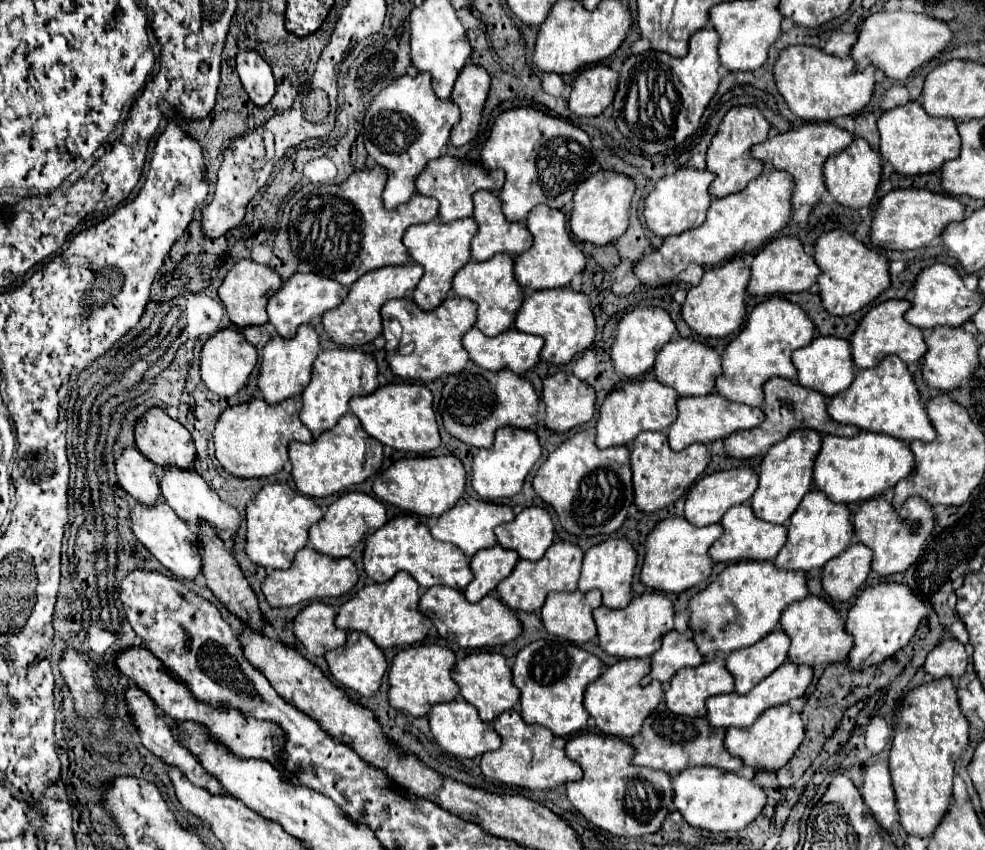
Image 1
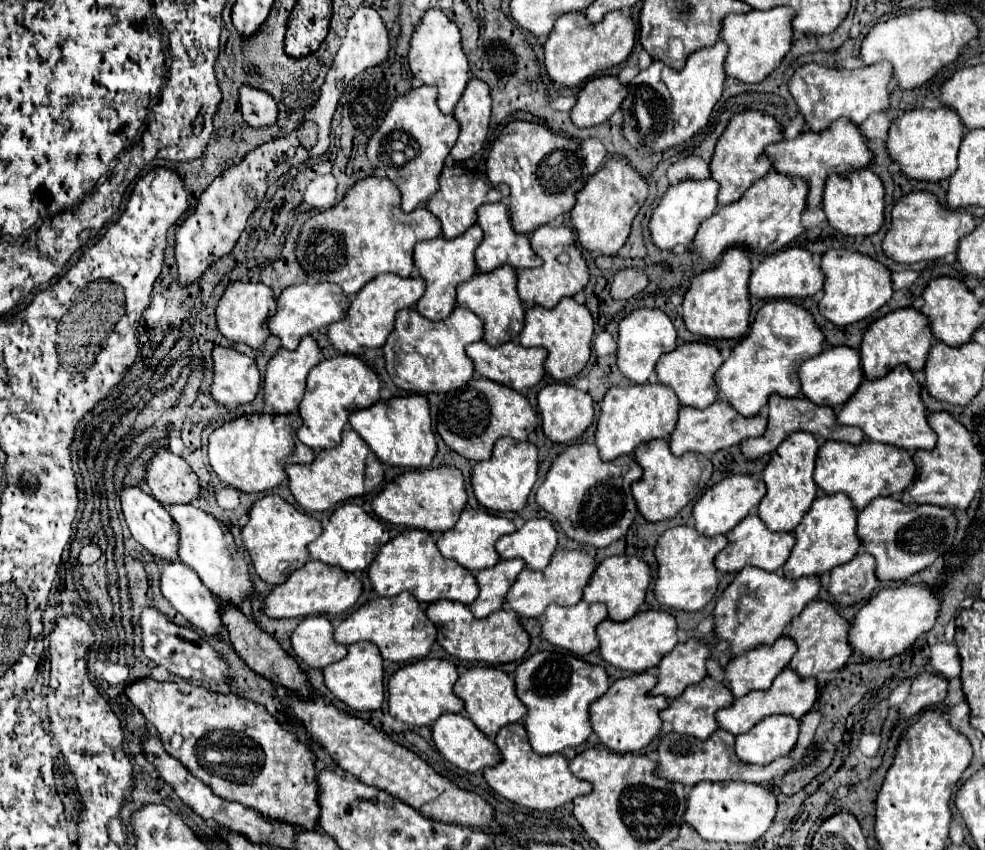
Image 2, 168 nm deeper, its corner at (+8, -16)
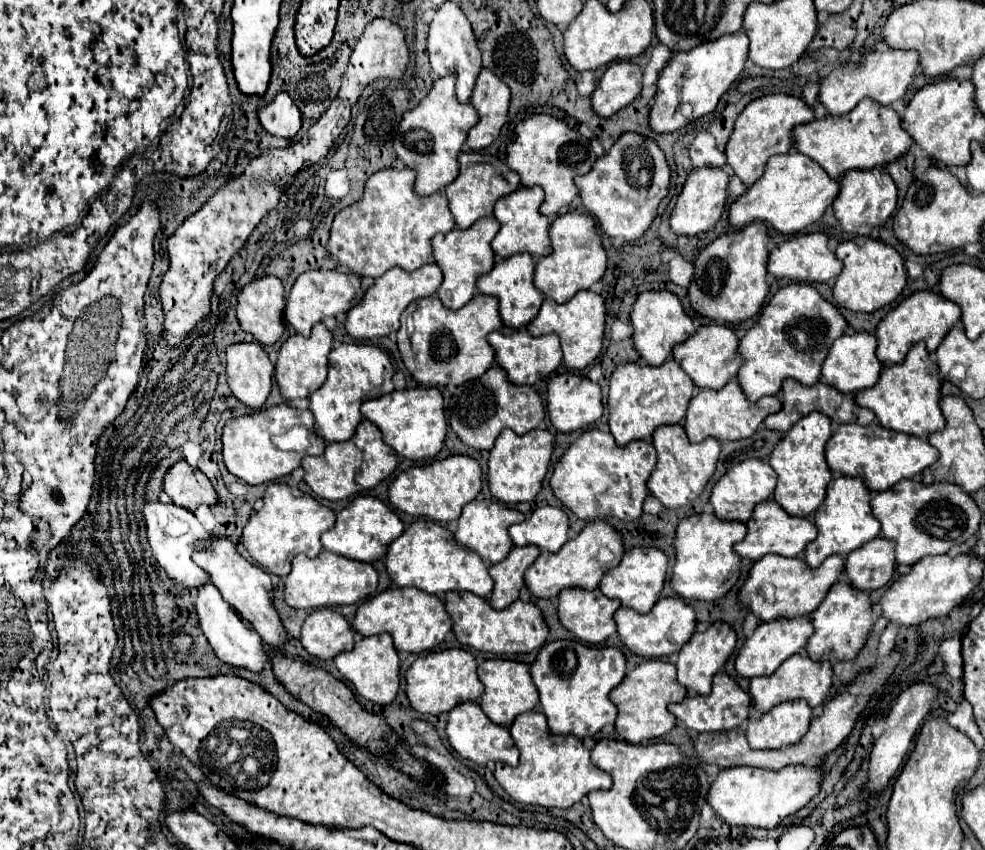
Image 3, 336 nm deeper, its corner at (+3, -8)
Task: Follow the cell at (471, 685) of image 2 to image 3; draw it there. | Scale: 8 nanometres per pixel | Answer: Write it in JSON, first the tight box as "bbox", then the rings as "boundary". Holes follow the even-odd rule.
{"bbox":[477,658,539,728],"boundary":[[[489,658],[479,666],[477,672],[479,672],[479,680],[485,684],[485,692],[479,700],[479,706],[495,724],[509,728],[517,714],[529,712],[537,706],[537,702],[539,702],[537,688],[533,684],[529,668],[525,664],[521,664],[517,660],[509,660],[509,658]]]}

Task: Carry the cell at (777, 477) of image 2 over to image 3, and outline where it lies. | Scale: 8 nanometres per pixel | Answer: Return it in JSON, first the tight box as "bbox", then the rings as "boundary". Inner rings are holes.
{"bbox":[769,412,831,516],"boundary":[[[811,412],[809,416],[803,416],[793,428],[781,438],[781,442],[775,446],[769,464],[777,472],[777,488],[775,488],[775,502],[791,516],[813,516],[819,504],[825,498],[825,488],[831,480],[831,470],[825,462],[825,444],[831,438],[831,420],[823,416],[821,412]]]}

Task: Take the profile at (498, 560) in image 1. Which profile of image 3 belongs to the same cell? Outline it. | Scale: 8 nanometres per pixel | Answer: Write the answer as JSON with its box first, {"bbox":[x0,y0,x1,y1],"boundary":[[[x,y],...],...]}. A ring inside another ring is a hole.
{"bbox":[489,546,539,610],"boundary":[[[515,546],[505,560],[489,568],[489,574],[495,582],[495,588],[489,596],[489,604],[495,610],[503,610],[519,598],[519,592],[525,586],[523,574],[537,556],[539,556],[539,548],[535,546],[523,546],[523,548]]]}

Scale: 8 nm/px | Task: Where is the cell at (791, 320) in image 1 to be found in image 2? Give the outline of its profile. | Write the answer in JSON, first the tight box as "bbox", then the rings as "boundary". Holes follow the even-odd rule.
{"bbox":[714,300,824,416],"boundary":[[[770,300],[758,310],[748,334],[734,346],[730,358],[714,374],[718,396],[730,402],[738,414],[756,416],[766,406],[770,394],[792,398],[800,392],[798,368],[804,360],[820,354],[822,344],[824,334],[804,308],[788,300]]]}

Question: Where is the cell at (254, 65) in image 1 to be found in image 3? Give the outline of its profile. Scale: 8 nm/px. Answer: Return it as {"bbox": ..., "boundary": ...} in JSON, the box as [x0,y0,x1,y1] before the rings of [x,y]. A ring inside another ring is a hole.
{"bbox":[259,92,303,138],"boundary":[[[281,92],[269,106],[259,110],[259,120],[269,134],[279,138],[293,138],[301,130],[303,114],[293,104],[293,100]]]}

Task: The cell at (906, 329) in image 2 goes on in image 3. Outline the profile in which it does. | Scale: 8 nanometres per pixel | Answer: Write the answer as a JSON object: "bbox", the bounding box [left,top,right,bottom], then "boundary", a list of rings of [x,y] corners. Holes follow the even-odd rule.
{"bbox":[875,290,961,364],"boundary":[[[931,290],[915,292],[879,322],[875,330],[879,340],[877,356],[883,364],[899,364],[907,356],[907,352],[921,340],[925,340],[929,352],[935,352],[943,342],[943,338],[947,336],[947,332],[955,326],[955,322],[959,322],[959,318],[961,318],[961,308],[951,300],[947,300],[945,296],[935,294]]]}

